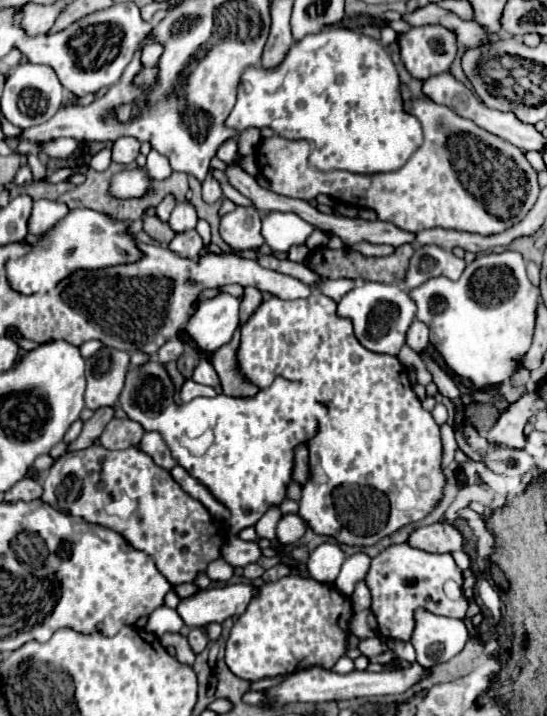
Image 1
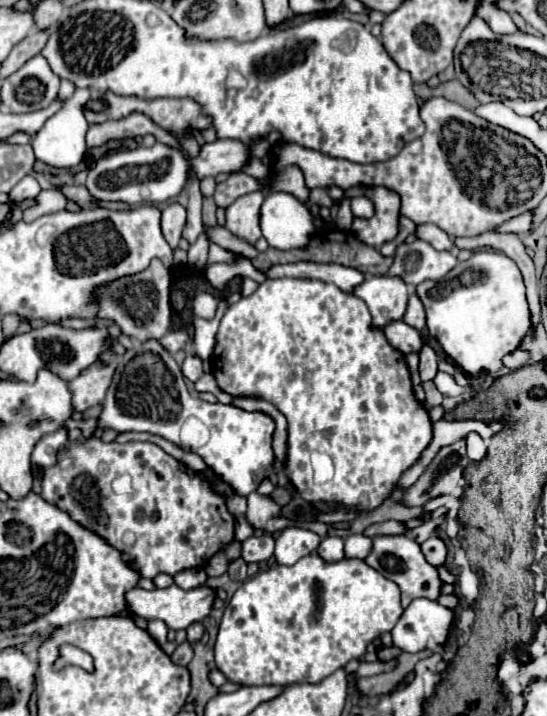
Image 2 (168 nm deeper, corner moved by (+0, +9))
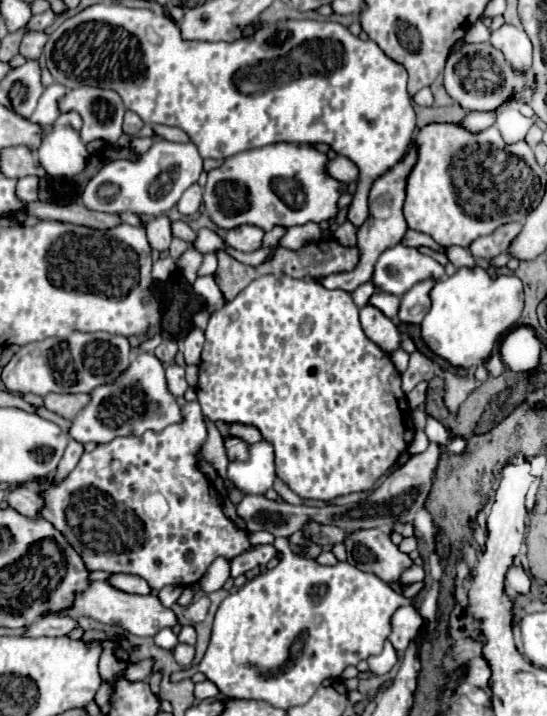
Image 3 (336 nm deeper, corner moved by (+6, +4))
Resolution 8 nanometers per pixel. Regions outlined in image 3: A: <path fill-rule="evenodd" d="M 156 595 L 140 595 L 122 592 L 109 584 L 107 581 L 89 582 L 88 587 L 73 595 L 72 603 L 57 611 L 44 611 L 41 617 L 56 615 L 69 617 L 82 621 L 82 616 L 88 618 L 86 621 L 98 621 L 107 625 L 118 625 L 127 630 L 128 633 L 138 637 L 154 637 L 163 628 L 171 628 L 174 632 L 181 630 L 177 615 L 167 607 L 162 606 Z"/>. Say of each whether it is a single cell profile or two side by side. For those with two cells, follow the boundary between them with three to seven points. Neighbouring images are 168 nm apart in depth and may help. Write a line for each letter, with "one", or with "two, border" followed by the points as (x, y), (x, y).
A: one

